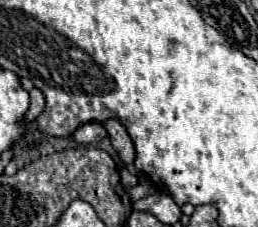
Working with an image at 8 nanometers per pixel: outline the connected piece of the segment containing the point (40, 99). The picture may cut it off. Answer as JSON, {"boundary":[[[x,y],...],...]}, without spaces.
{"boundary":[[[33,87],[29,93],[31,93],[31,107],[29,107],[29,111],[27,111],[25,121],[33,121],[35,117],[39,117],[39,113],[41,113],[43,107],[45,107],[45,97],[43,97],[43,91],[41,91],[41,89]]]}

